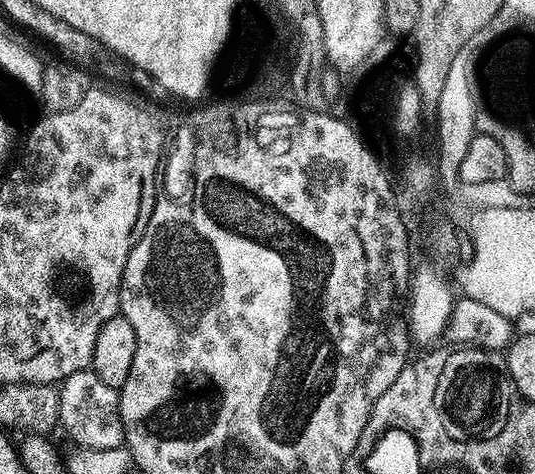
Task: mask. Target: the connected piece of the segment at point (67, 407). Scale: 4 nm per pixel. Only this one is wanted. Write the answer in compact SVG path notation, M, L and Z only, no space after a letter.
M93 369L80 370L67 376L59 386L59 426L78 447L119 449L125 433L121 423L121 395L118 387L103 384Z

